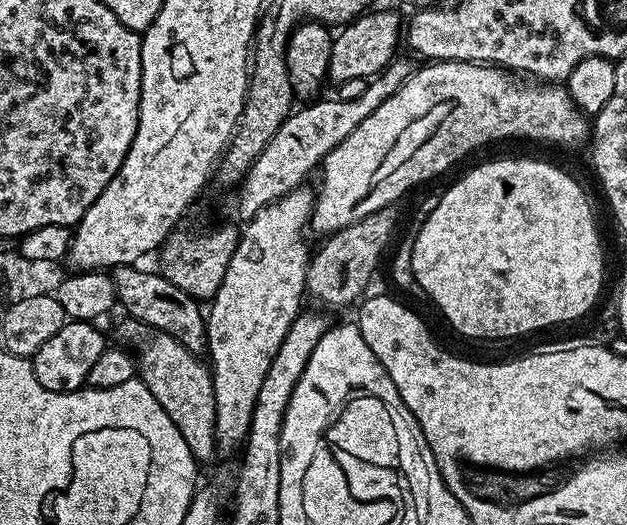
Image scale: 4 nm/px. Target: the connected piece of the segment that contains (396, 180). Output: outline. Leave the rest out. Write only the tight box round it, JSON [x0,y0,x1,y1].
[309,61,588,235]

